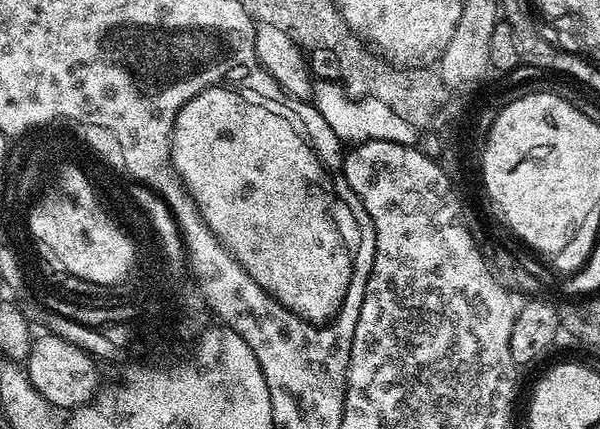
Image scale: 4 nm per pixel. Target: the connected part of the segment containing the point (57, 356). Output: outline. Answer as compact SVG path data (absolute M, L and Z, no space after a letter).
M41 334L34 339L27 361L27 371L35 390L57 410L82 408L98 395L97 366L98 361L88 352L59 336L50 334Z

